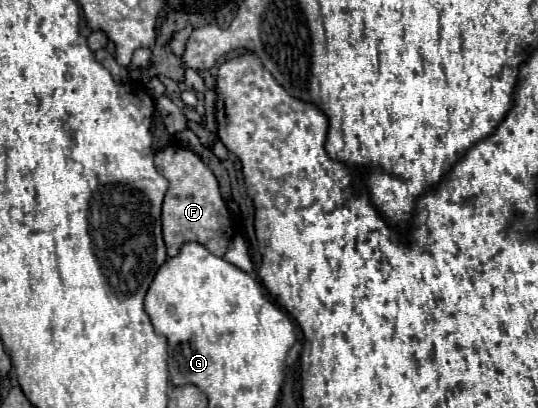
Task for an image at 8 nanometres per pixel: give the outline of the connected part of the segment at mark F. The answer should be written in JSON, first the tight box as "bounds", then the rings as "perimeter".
{"bounds":[155,146,233,256],"perimeter":[[[167,146],[155,156],[155,166],[161,176],[169,180],[169,190],[163,200],[163,238],[167,246],[167,256],[177,256],[183,244],[199,242],[215,256],[227,252],[227,244],[233,238],[233,224],[229,210],[221,198],[215,174],[203,164],[203,160],[185,146]]]}

